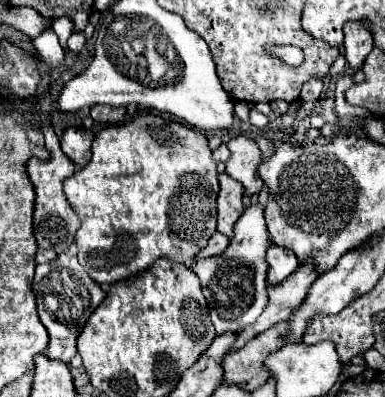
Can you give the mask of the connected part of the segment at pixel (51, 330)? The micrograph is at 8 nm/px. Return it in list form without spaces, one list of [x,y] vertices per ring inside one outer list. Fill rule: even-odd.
[[[70,244],[66,252],[58,254],[56,260],[48,264],[38,264],[36,274],[32,280],[32,292],[36,296],[38,304],[38,316],[44,328],[50,334],[50,344],[46,348],[46,356],[52,360],[60,360],[64,364],[70,364],[72,356],[76,354],[76,338],[82,332],[86,320],[98,308],[98,304],[104,300],[106,292],[100,284],[96,284],[84,268],[76,260],[76,244]]]

